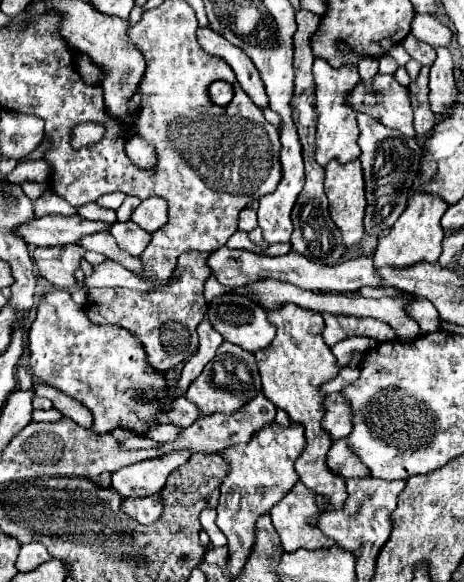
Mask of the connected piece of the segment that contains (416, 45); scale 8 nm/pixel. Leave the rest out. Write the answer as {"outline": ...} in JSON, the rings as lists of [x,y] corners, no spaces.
{"outline":[[[412,34],[402,41],[402,45],[406,48],[408,54],[412,56],[412,59],[418,60],[422,66],[430,66],[434,62],[434,58],[436,58],[434,48],[430,44],[414,38]]]}

